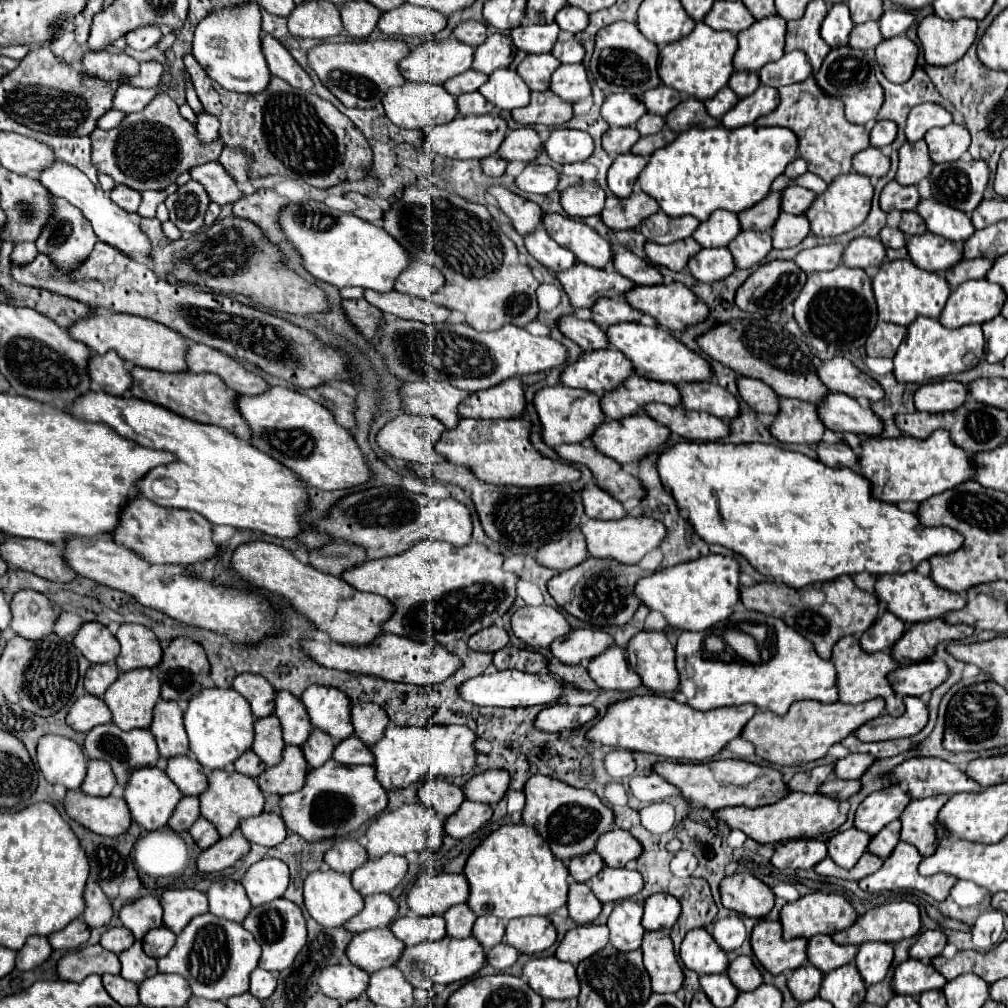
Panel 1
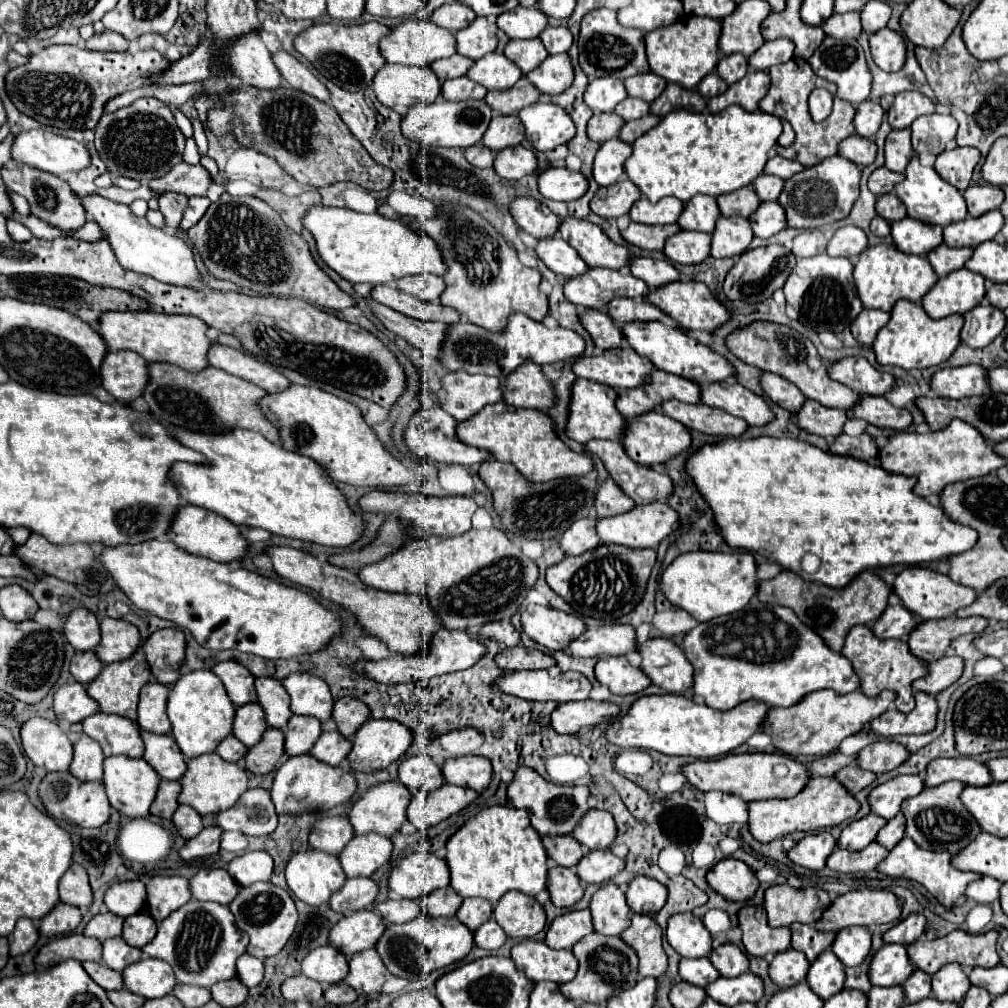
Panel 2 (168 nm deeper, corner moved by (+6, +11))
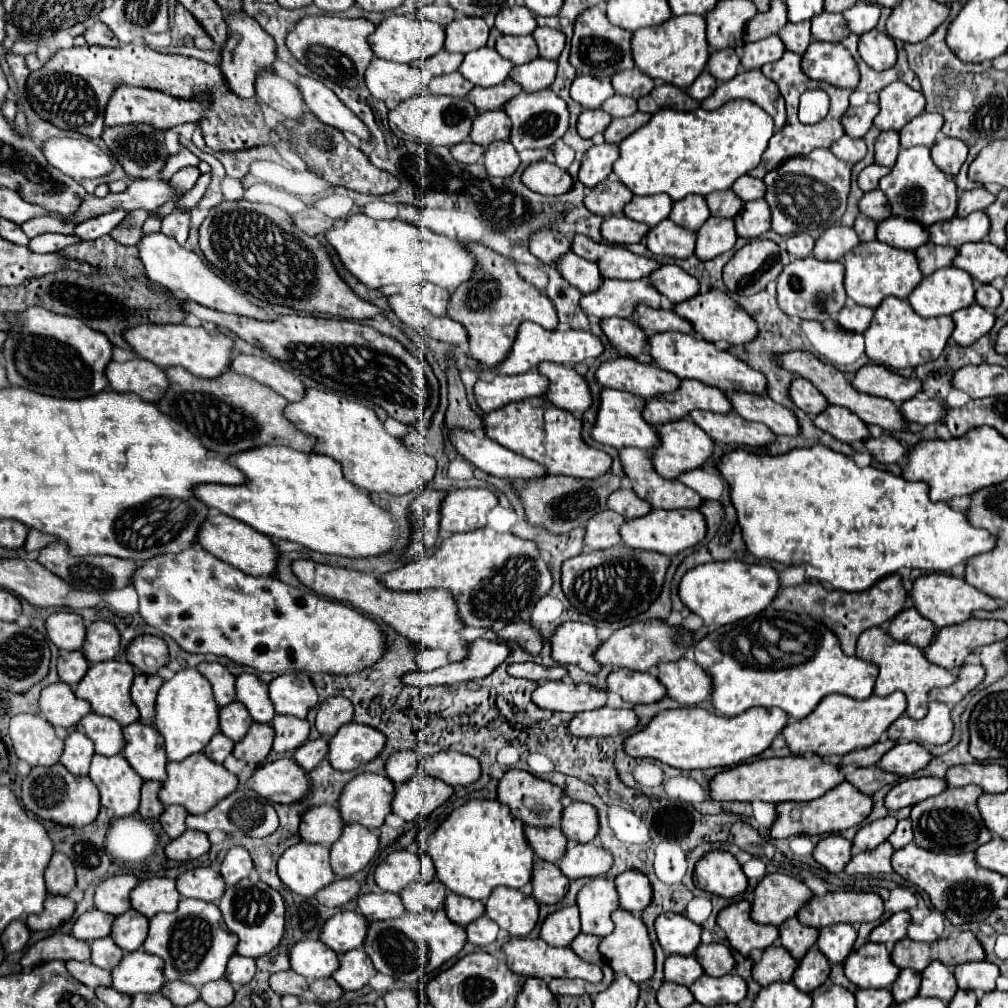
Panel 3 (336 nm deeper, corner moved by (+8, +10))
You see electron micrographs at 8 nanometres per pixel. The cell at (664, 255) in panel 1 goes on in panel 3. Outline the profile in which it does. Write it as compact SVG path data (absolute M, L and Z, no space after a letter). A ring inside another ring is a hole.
M614 214L610 218L604 218L602 226L600 226L600 234L606 242L610 244L634 244L634 242L642 242L642 238L648 234L648 226L642 222L634 222L630 218L626 218L624 214Z

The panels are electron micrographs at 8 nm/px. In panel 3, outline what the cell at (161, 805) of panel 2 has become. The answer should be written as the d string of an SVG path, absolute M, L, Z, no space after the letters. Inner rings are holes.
M142 782L138 806L138 814L142 818L158 818L164 812L164 804L158 800L160 786L162 786L160 782Z

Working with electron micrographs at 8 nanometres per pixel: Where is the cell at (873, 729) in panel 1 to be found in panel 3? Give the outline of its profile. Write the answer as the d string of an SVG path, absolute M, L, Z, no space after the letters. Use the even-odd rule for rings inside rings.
M930 702L928 716L924 720L912 720L900 716L894 726L888 728L888 738L896 742L918 742L926 748L946 744L954 734L952 710L942 702Z

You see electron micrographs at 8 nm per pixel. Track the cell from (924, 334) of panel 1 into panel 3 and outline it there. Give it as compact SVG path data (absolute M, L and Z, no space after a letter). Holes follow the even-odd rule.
M888 296L882 300L882 304L874 310L874 318L870 322L870 328L864 332L866 338L866 356L874 364L890 366L890 368L916 368L924 362L936 360L950 334L954 330L954 322L950 316L934 316L934 318L922 318L918 316L912 306L906 300Z

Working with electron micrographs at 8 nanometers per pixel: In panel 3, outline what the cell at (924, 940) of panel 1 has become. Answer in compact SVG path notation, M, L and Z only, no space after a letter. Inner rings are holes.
M906 910L896 912L886 922L882 922L880 926L876 926L870 932L870 942L880 942L886 946L892 946L894 942L906 938L906 926L908 924L910 924L910 914Z

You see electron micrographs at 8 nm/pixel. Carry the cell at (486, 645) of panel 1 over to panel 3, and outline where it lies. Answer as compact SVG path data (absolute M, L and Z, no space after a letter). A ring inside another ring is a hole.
M518 622L518 624L508 624L504 626L498 636L504 640L504 642L516 642L520 644L522 648L526 648L530 654L540 654L542 650L542 636L540 632L530 624L530 622Z

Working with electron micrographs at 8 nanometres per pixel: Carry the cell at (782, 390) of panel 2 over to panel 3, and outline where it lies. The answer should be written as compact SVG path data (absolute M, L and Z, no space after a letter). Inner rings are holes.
M794 378L790 386L790 396L798 408L808 412L812 418L816 418L822 410L826 410L830 404L826 402L824 394L806 378Z

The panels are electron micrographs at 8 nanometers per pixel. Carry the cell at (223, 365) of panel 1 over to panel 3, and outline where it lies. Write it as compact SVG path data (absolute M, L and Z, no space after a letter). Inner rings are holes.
M238 354L234 356L230 370L234 370L236 374L246 374L258 380L260 384L270 386L272 390L282 394L288 402L298 402L302 400L302 394L306 394L306 386L292 372L288 372L280 362L274 360Z

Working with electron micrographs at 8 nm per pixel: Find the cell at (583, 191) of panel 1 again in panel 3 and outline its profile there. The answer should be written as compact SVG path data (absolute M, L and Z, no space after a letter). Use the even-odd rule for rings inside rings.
M540 160L540 162L532 162L522 172L522 184L538 194L560 196L572 188L572 178L566 170L558 168L556 164Z

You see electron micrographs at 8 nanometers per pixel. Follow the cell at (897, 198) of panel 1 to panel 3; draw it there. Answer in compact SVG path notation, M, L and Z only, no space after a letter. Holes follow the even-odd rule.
M870 164L870 166L866 166L866 168L858 174L858 186L860 186L860 190L862 190L862 192L870 192L870 190L874 190L874 188L878 186L880 178L886 176L888 172L890 172L888 168L878 166L878 164Z

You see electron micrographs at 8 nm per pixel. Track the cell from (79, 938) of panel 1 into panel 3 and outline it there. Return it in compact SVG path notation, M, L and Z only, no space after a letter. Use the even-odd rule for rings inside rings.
M48 894L42 914L30 914L26 924L28 924L30 930L54 930L62 922L72 918L74 908L76 908L76 904L70 896Z

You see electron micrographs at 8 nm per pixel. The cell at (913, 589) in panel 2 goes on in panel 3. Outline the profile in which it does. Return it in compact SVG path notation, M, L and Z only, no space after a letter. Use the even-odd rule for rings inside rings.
M928 574L928 576L920 576L914 582L914 588L910 592L910 596L916 602L918 612L932 620L938 628L946 628L946 626L954 626L954 624L962 624L966 622L974 610L998 610L1002 606L1000 600L976 590L974 586L970 586L964 578L954 578L948 574Z

